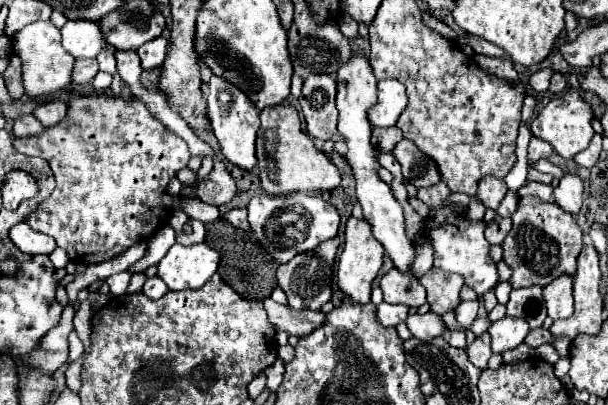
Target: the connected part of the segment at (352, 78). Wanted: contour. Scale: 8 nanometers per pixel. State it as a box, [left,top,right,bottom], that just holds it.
[336,55,414,273]

